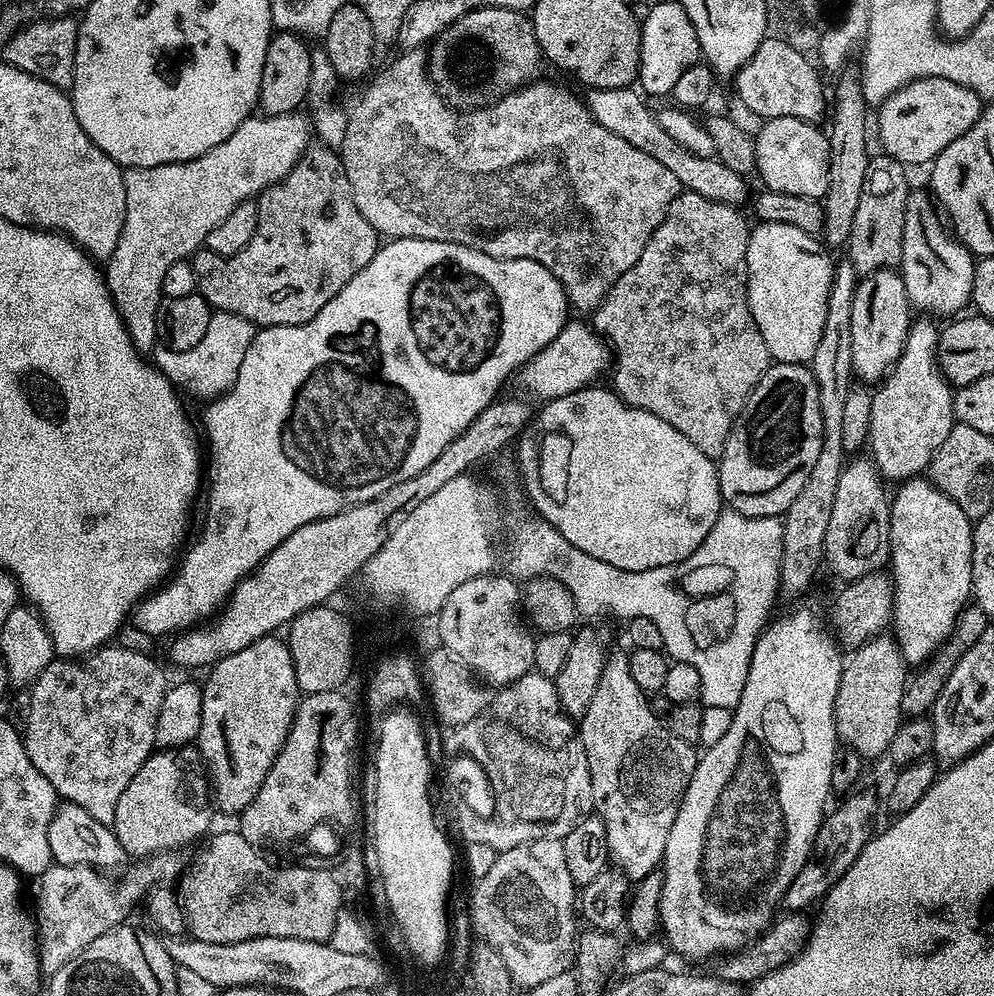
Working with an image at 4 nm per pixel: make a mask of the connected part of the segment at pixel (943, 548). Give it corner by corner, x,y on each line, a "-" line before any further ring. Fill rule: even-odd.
913,478
903,481
899,485
900,488
890,500
890,511
888,521
890,522
890,542
892,550
890,553
890,575
892,578
892,618
890,621
890,632
894,637
900,652
904,656
905,665
919,666
928,659
932,653
938,651
942,646
942,642
952,633
956,626
956,620
960,617
960,612
969,603
972,595
972,530
973,521
969,520
963,510
948,495
936,488
928,478

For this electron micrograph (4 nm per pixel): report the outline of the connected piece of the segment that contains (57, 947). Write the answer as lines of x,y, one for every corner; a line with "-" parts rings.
53,862
38,877
36,884
36,912
38,925
38,955
41,973
57,972
70,958
74,958
94,938
106,934
112,928
121,927
124,920
124,904
120,892
107,880
107,875
86,864
57,864

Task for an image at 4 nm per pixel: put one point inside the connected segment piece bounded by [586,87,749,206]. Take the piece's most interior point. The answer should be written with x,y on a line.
623,112

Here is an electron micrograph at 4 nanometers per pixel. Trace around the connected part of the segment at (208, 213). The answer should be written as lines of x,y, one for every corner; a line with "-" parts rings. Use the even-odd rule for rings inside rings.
299,111
281,116
253,114
242,122
242,126
238,126
238,130
234,130
234,134
230,134
230,138
226,138
226,142
214,146
214,150
206,150
206,154
198,158
149,168
123,169
126,218
118,246
114,246
114,254
106,264
106,283
108,293
137,352
148,354
148,351
151,353
157,347
156,315
162,299
162,277
169,266
179,260
188,260
203,245
206,234
214,230
214,226
218,226
218,222
222,222
222,218
226,218
234,206
259,197
271,184
285,180
299,163
300,157
308,151
308,139
313,139
314,128
312,124
308,125
306,117
300,115

